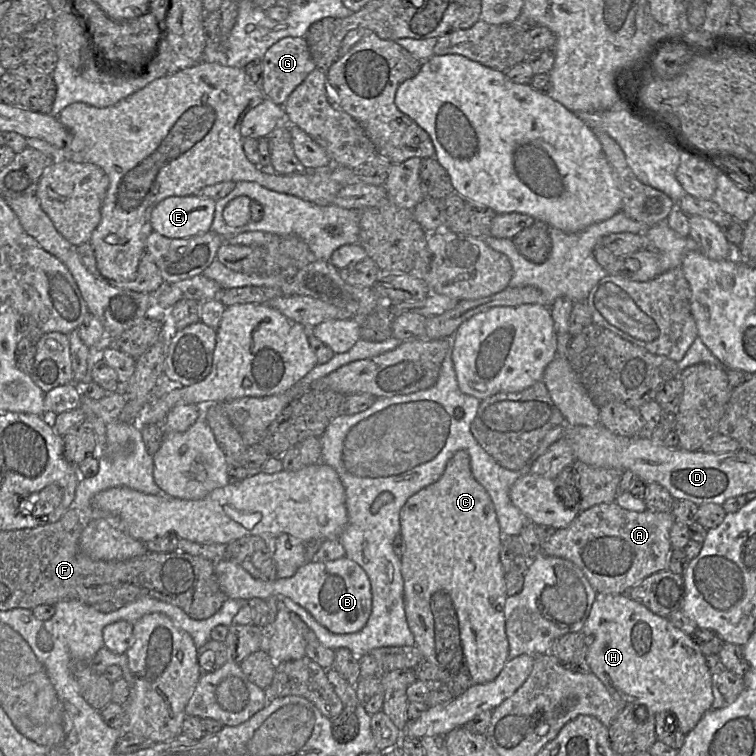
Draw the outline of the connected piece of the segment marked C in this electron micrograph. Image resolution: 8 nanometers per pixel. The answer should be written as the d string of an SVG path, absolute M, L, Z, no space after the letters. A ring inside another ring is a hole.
M459 450L450 458L439 480L421 489L406 501L400 511L400 533L404 539L404 553L400 558L404 581L404 606L409 629L415 638L415 646L422 652L425 660L436 666L439 673L438 680L444 682L455 697L460 696L474 685L494 680L509 660L509 642L504 612L508 595L505 584L506 573L500 561L500 549L504 536L489 494L472 474L470 456L466 450Z

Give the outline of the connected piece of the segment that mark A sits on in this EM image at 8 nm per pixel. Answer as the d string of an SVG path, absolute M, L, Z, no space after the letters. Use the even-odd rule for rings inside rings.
M616 501L601 503L580 512L567 527L557 529L542 544L542 553L564 558L576 564L598 595L626 594L646 577L668 568L668 559L672 550L670 530L674 523L672 512L651 512L647 509L636 512L620 507Z

